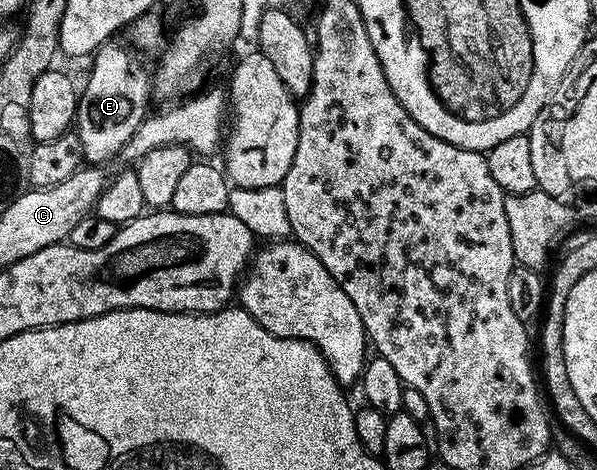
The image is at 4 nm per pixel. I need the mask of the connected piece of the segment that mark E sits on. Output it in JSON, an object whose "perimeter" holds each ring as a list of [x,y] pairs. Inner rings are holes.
{"perimeter":[[[104,44],[93,54],[94,66],[90,69],[86,86],[81,86],[78,99],[76,132],[83,158],[94,167],[105,166],[105,161],[121,154],[128,139],[136,135],[136,131],[146,120],[151,108],[150,101],[152,102],[151,70],[146,70],[145,63],[137,57],[139,54],[129,44],[114,44]]]}

